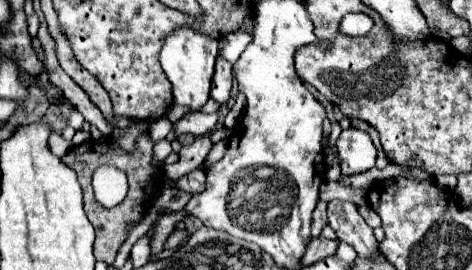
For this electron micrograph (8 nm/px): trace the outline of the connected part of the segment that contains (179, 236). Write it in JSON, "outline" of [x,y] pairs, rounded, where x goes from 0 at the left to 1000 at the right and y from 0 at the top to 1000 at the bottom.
{"outline":[[[373,852],[373,859],[364,859],[356,874],[356,889],[347,904],[347,922],[373,926],[381,915],[381,904],[394,896],[394,881],[398,881],[398,867],[390,852]]]}

